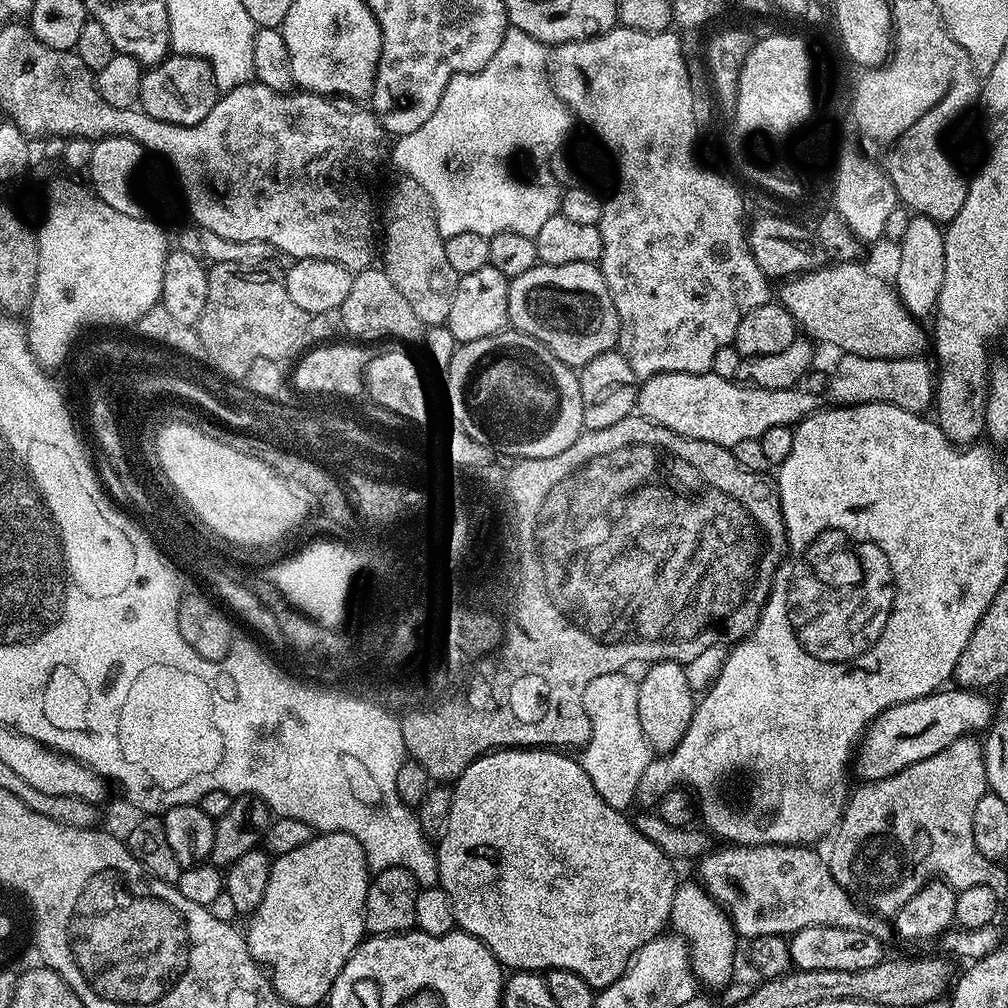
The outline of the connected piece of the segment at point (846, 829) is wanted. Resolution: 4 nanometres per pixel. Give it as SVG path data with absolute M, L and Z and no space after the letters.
M975 735L964 736L958 742L950 742L946 750L938 750L934 758L922 758L906 770L898 770L890 778L870 780L859 785L861 788L849 795L844 815L840 817L834 835L832 849L826 852L826 863L834 882L845 889L853 900L867 911L881 917L895 917L896 911L924 885L940 881L949 887L963 890L974 886L993 888L1003 893L1004 872L995 860L988 860L974 846L974 806L978 798L988 792L984 745Z

